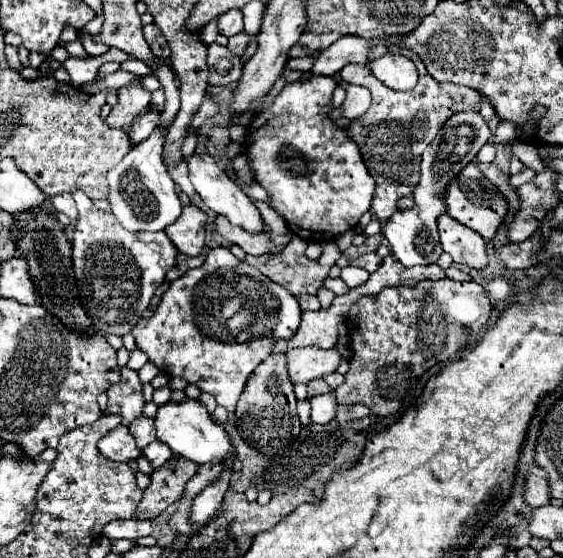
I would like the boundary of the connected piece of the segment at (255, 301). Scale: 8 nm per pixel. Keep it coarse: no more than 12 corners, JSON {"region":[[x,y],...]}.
{"region":[[212,248],[132,326],[234,416],[298,300]]}

